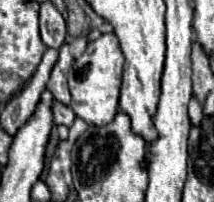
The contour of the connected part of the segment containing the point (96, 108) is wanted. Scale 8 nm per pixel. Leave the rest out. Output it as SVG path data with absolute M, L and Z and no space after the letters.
M106 33L106 35L100 35L96 41L90 41L86 51L80 55L80 59L74 61L68 75L68 85L72 93L70 107L88 125L100 127L110 123L116 117L122 69L124 69L124 59L118 45L118 37L114 33Z

